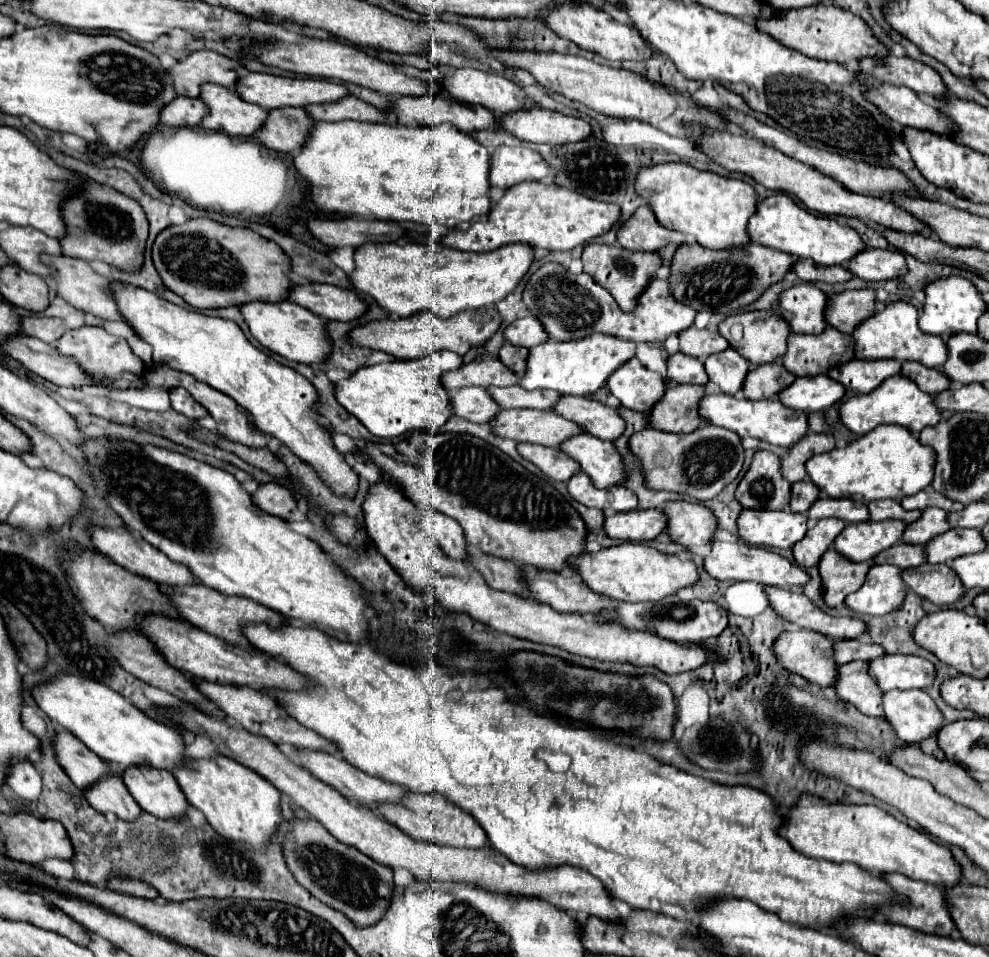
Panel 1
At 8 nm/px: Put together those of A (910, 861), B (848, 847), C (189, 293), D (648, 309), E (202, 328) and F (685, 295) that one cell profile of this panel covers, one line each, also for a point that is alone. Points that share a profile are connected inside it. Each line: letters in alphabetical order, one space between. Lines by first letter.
A B
C
D
E
F

